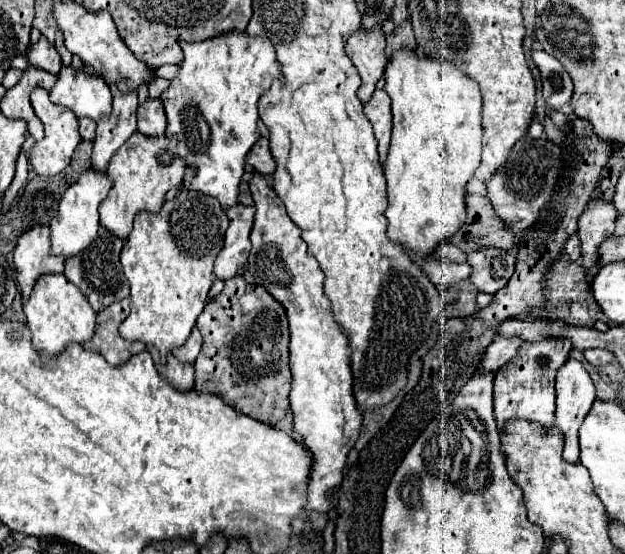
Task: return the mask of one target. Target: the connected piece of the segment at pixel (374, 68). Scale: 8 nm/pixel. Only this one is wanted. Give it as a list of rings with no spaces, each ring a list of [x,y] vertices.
[[[381,27],[357,31],[349,37],[345,51],[363,79],[363,85],[359,87],[359,99],[365,105],[371,99],[377,81],[385,75],[385,63],[389,59],[385,53],[385,35]]]

